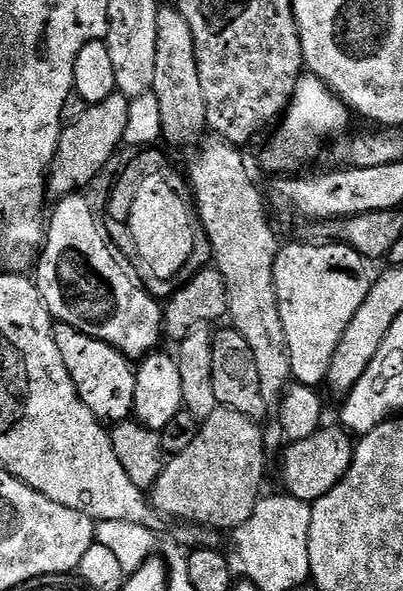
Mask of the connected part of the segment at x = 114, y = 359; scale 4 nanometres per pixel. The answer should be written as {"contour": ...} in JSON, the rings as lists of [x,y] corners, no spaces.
{"contour":[[[54,322],[53,332],[55,345],[59,345],[59,353],[63,353],[63,365],[67,365],[67,373],[71,373],[71,381],[75,381],[75,389],[83,405],[87,405],[94,417],[105,425],[122,423],[130,418],[137,375],[131,360],[111,345],[95,337],[87,337],[87,333],[79,333],[79,329],[66,323]]]}

